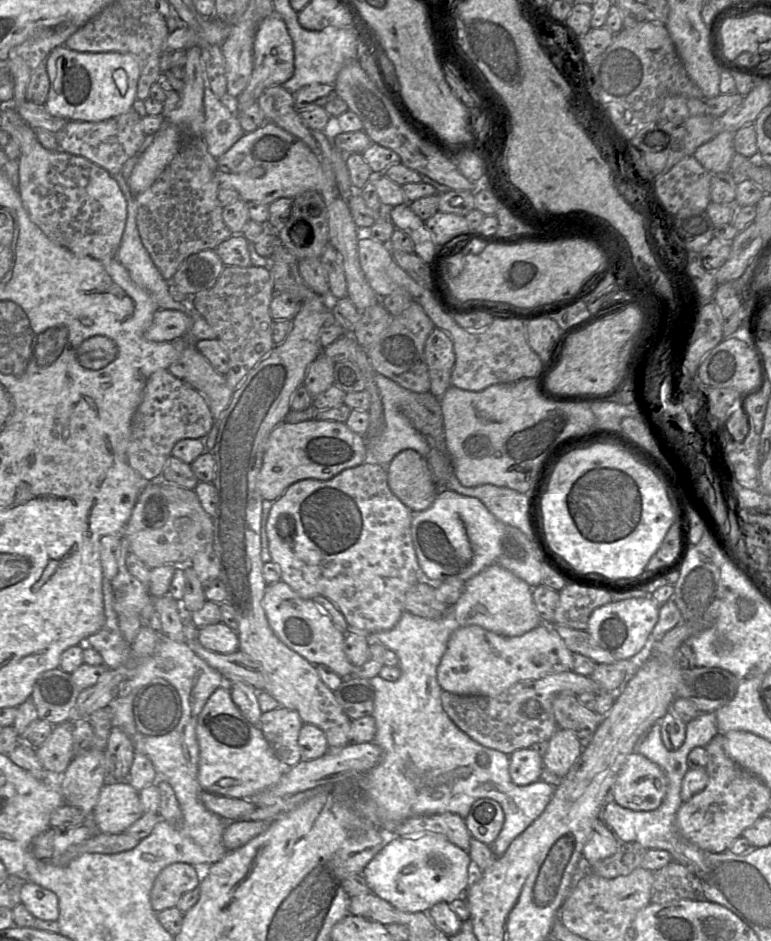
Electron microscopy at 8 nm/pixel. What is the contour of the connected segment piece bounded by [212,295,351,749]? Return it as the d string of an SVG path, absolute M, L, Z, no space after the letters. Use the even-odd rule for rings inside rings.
M315 295L312 300L302 302L300 309L292 320L292 328L286 339L276 345L259 363L257 363L240 385L234 390L228 407L217 421L218 431L212 450L215 460L215 478L213 485L218 495L217 511L213 520L213 550L218 559L219 580L226 591L225 603L230 605L238 623L239 650L247 654L260 667L266 681L268 692L281 707L298 713L304 724L320 728L328 742L329 749L339 749L350 743L351 719L338 704L334 693L321 680L315 665L308 662L295 651L287 647L273 632L263 608L263 596L268 585L262 574L261 559L261 518L262 502L257 480L260 473L268 438L272 430L291 410L290 402L296 389L303 384L309 365L322 354L319 342L321 329L330 320L331 300L329 297Z

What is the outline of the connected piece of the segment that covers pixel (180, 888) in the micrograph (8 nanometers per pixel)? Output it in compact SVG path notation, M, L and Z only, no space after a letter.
M176 862L164 867L156 876L151 892L152 908L157 913L175 907L179 899L199 886L199 879L193 865Z

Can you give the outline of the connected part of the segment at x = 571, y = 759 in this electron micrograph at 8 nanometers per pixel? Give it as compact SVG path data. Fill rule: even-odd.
M559 728L548 740L548 749L543 756L543 764L545 768L554 774L564 778L580 756L582 750L582 741L571 730Z

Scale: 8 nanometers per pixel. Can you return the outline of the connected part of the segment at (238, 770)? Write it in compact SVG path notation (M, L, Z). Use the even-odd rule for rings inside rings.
M227 684L214 691L200 712L196 736L200 751L198 780L203 791L250 799L275 785L286 769L259 726L251 724L235 705Z

